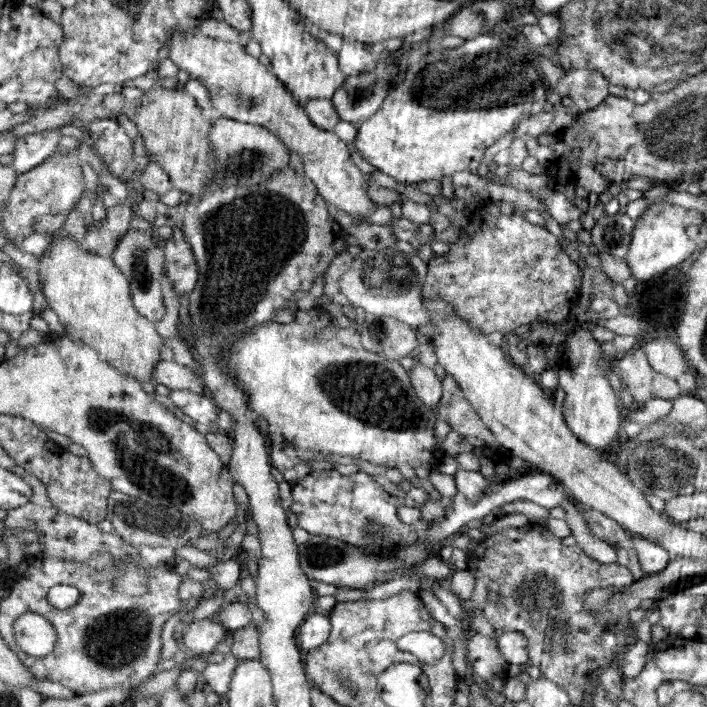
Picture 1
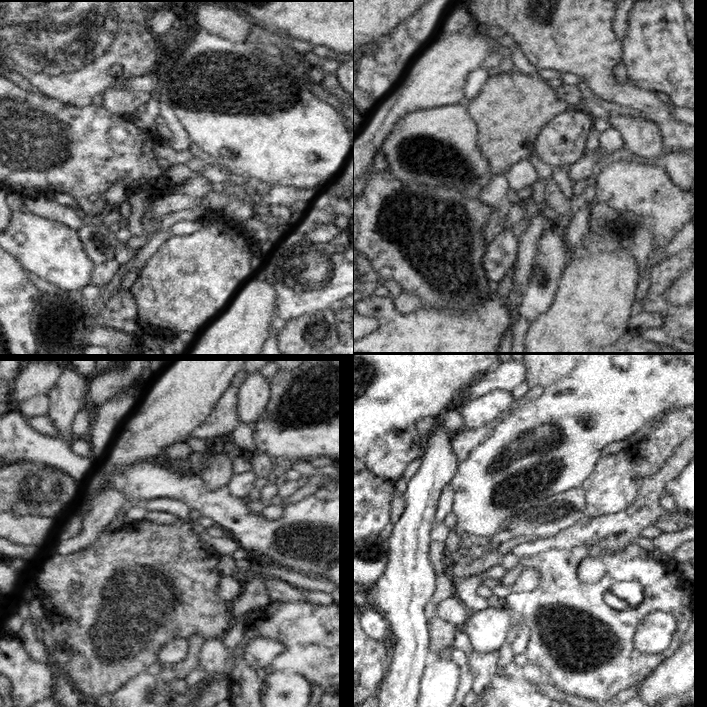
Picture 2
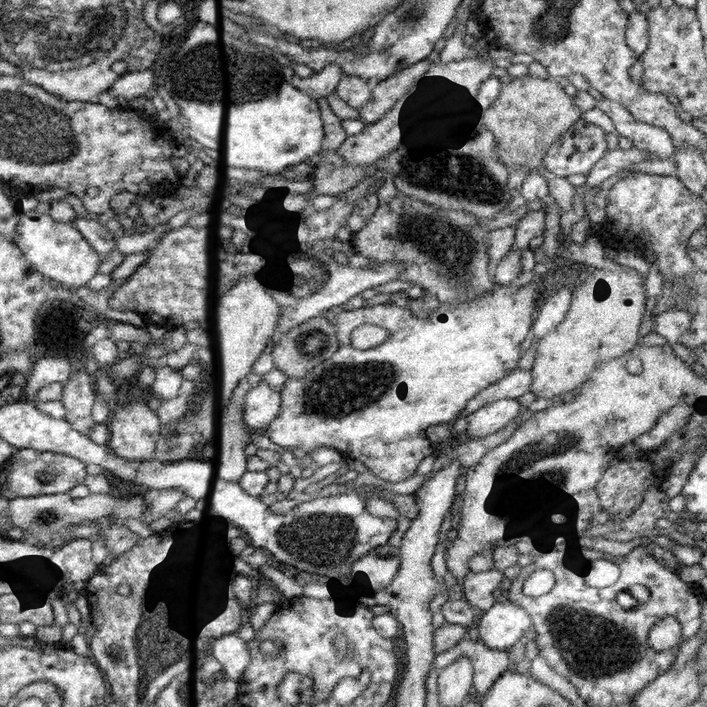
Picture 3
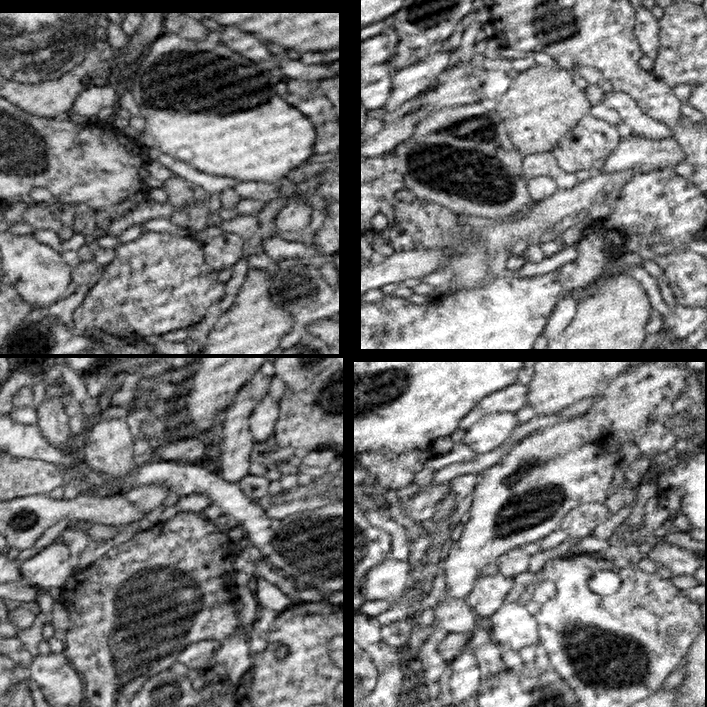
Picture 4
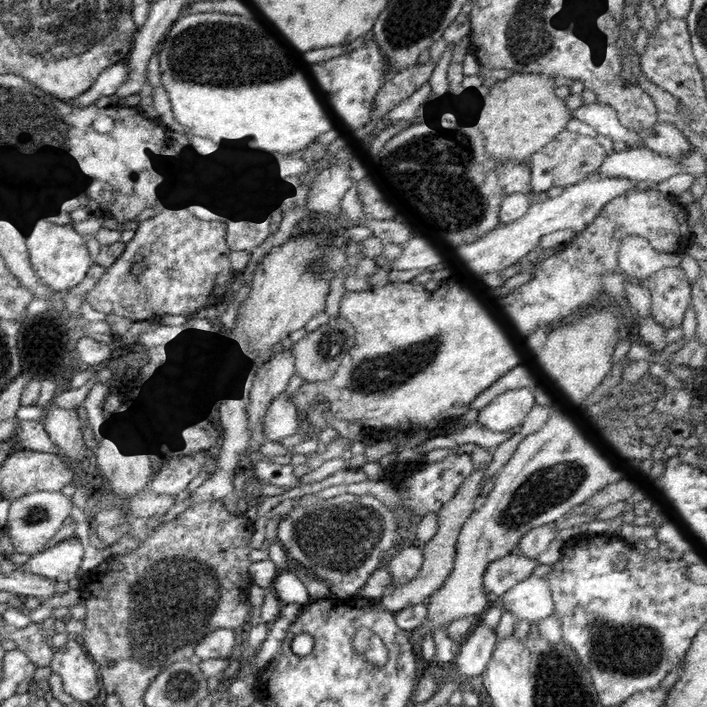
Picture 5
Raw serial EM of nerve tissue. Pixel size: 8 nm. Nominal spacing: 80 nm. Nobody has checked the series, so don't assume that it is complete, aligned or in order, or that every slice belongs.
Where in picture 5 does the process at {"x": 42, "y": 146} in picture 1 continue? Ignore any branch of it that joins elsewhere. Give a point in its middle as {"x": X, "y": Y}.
{"x": 605, "y": 120}

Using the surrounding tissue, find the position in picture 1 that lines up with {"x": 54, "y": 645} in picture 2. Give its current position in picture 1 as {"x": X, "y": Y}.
{"x": 617, "y": 653}

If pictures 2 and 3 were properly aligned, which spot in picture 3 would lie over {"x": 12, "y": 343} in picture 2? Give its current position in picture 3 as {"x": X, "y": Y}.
{"x": 15, "y": 335}

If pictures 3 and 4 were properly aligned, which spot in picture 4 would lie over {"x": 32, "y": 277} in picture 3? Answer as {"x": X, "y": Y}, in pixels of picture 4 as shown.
{"x": 6, "y": 290}

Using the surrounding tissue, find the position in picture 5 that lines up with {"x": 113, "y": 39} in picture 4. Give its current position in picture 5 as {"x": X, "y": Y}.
{"x": 143, "y": 14}

